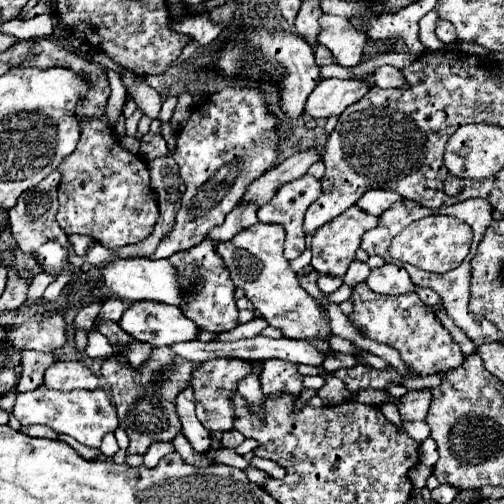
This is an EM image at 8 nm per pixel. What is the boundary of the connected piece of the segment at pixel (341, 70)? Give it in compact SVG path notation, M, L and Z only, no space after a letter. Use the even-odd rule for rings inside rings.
M340 64L322 66L322 68L320 68L320 74L322 74L322 78L352 78L350 68L340 66Z

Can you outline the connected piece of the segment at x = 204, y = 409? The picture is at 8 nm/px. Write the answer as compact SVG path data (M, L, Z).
M214 358L214 360L206 360L206 362L196 364L196 368L192 370L192 376L190 376L190 386L194 390L196 416L204 424L204 428L208 428L210 432L214 432L214 430L228 432L228 430L234 428L234 402L232 402L232 396L236 392L236 384L244 376L252 374L256 368L260 368L260 364L240 360L240 358Z

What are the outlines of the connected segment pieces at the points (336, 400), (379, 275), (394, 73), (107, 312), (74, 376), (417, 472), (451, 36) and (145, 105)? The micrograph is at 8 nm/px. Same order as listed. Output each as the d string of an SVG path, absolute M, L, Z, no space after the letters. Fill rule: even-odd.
M324 374L324 380L326 384L320 390L316 390L316 394L324 400L324 404L340 404L342 400L352 398L350 392L344 388L344 382L334 374Z
M384 264L366 278L366 284L378 294L410 294L416 290L408 272L396 264Z
M380 66L378 70L374 70L372 78L374 78L376 86L380 86L380 88L398 88L398 86L402 88L406 84L402 80L400 70L394 68L394 66Z
M110 296L110 298L106 298L104 300L104 304L102 304L102 310L100 310L100 318L102 320L120 320L120 316L122 316L122 312L124 312L124 308L126 308L126 304L124 304L124 300L120 300L120 298L116 298L116 296Z
M54 362L48 366L44 374L44 386L50 390L74 390L86 388L96 390L100 386L100 378L94 376L84 362Z
M424 464L414 466L414 468L410 470L410 480L412 480L412 484L414 484L416 488L424 488L424 486L426 486L426 478L430 476L430 472L432 472L432 468L428 468L428 466L424 466Z
M438 20L438 22L436 22L436 36L438 36L442 42L446 42L446 44L454 42L454 40L456 40L456 32L454 32L454 28L452 28L452 22L448 22L448 20Z
M128 70L124 72L124 86L128 88L128 92L134 96L138 108L148 114L150 118L158 118L160 108L162 108L162 98L160 92L150 88L146 82L138 82L134 78L134 74L130 74Z

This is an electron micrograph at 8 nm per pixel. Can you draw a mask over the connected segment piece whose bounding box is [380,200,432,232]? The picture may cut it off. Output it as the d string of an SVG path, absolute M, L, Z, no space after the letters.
M404 200L404 202L394 204L392 208L388 208L388 212L384 212L380 216L380 224L394 226L396 232L400 232L408 224L420 220L422 216L430 216L430 214L432 214L432 208L424 208L424 206L416 204L414 200Z

